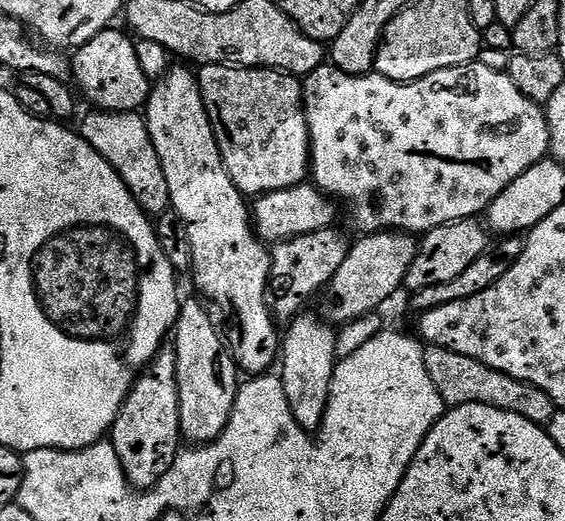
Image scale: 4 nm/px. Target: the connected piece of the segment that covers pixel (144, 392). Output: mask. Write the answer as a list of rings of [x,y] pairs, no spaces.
[[[173,349],[159,350],[150,365],[134,379],[134,386],[124,400],[122,413],[115,420],[108,438],[114,443],[124,476],[139,492],[153,488],[168,472],[168,468],[172,468],[183,441]]]

